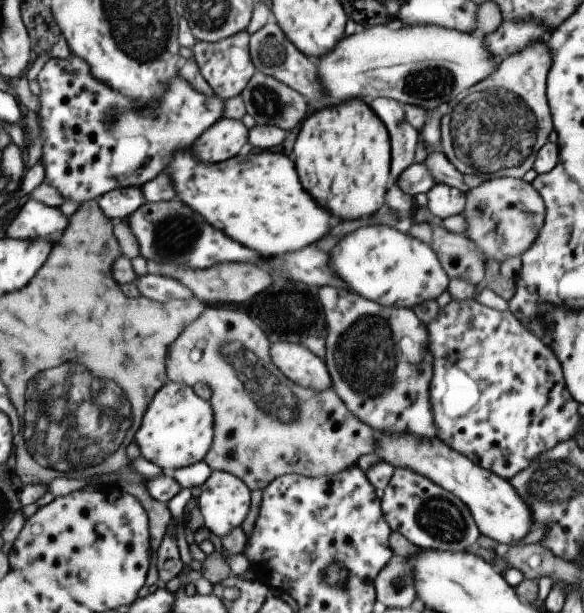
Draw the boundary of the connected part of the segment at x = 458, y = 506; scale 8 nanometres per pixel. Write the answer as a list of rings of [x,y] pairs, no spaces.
[[[393,468],[392,477],[383,489],[381,499],[382,513],[390,529],[403,535],[412,545],[421,549],[451,551],[452,553],[466,552],[466,549],[480,537],[475,521],[469,509],[454,494],[444,491],[434,485],[428,478],[418,475],[406,468]]]

